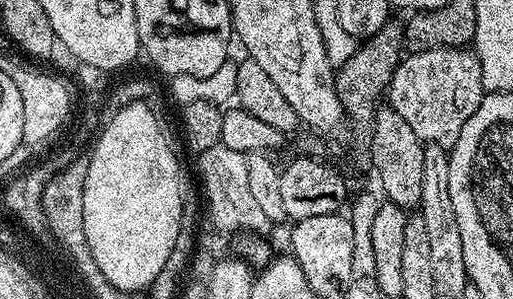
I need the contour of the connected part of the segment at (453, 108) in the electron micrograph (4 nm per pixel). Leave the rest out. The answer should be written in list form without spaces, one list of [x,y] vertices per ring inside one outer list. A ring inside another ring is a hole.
[[[466,46],[433,48],[403,55],[402,59],[398,61],[398,68],[388,85],[389,107],[394,108],[396,114],[400,114],[400,118],[404,118],[404,122],[408,122],[408,126],[412,126],[412,130],[416,130],[416,134],[423,142],[438,144],[447,150],[454,147],[456,138],[460,138],[460,130],[464,130],[464,122],[468,122],[468,118],[472,118],[476,106],[480,106],[483,95],[478,54]]]

